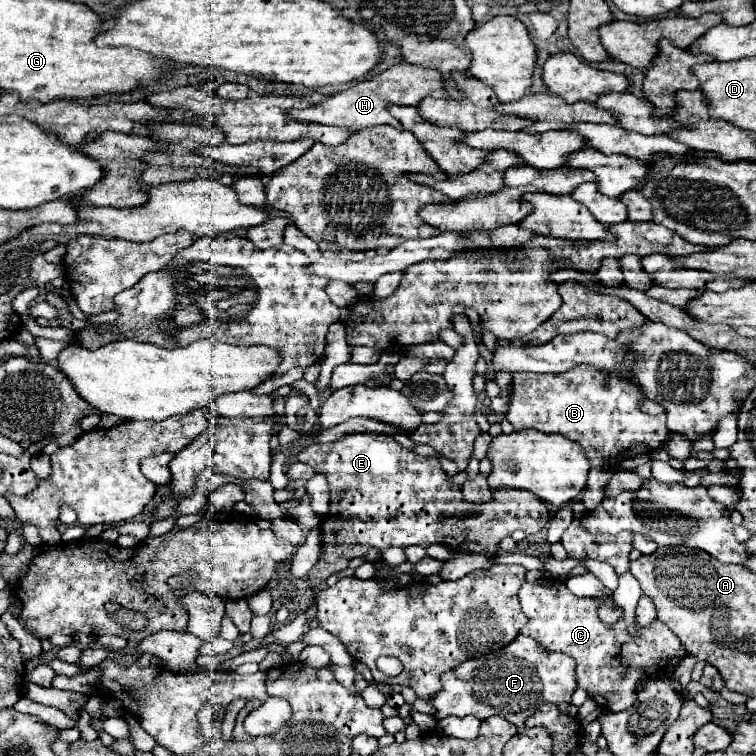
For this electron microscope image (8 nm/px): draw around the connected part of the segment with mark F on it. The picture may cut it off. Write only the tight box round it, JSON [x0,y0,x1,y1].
[428,636,576,728]

